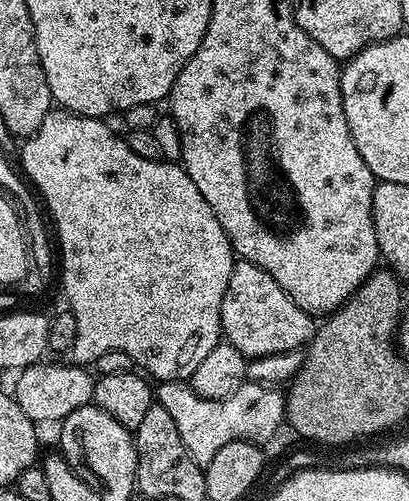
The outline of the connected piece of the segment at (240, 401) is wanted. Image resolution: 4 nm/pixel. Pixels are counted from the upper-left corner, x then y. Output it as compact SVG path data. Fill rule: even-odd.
M163 380L156 388L156 403L164 406L180 430L180 438L192 454L192 462L205 466L212 462L220 446L228 446L233 440L270 440L278 432L278 427L286 420L286 398L277 387L264 384L245 383L228 398L213 400L200 398L189 383L181 380Z

